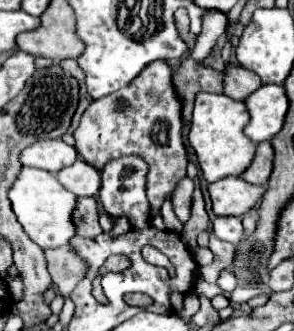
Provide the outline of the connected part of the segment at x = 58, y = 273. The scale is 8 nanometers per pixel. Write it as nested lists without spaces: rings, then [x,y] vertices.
[[[65,244],[61,248],[47,250],[47,268],[53,278],[53,284],[63,296],[69,296],[79,280],[87,274],[87,262],[77,256],[77,252]]]

